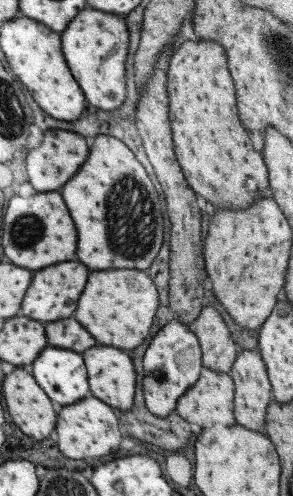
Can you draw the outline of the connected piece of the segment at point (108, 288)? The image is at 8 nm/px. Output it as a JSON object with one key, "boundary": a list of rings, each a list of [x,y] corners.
{"boundary":[[[100,270],[88,274],[86,286],[78,298],[74,318],[98,344],[114,346],[118,350],[130,350],[140,346],[142,340],[148,336],[156,306],[158,294],[144,272]]]}

